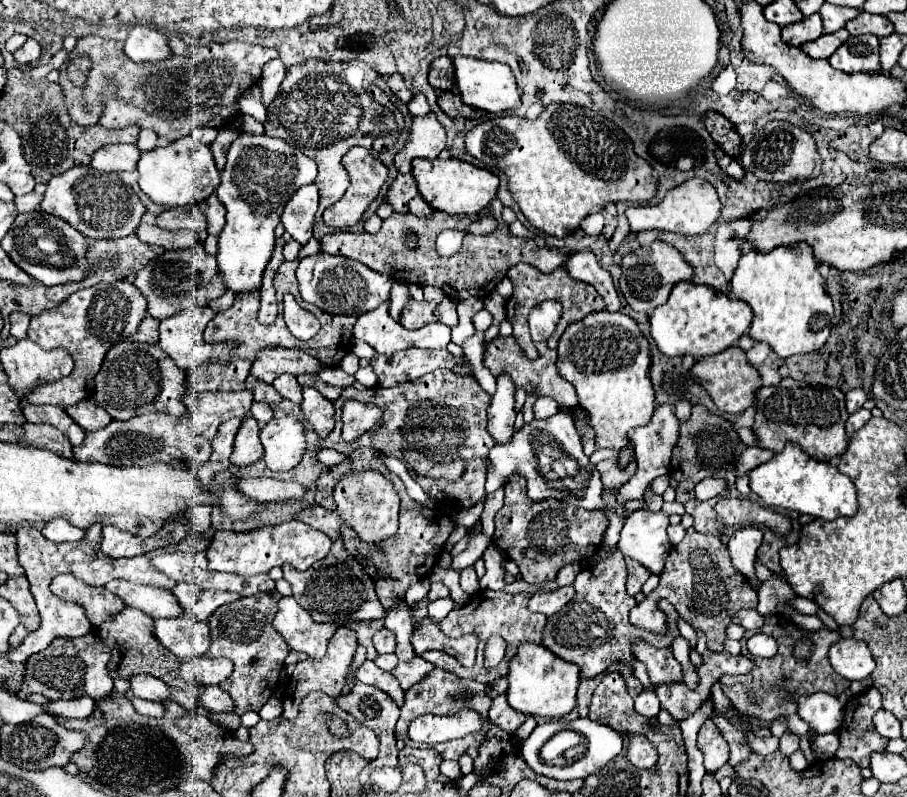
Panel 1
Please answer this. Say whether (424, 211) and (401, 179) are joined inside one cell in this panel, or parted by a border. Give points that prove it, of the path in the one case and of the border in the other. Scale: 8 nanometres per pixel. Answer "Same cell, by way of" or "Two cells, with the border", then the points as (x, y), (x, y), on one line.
Two cells, with the border (409, 211), (410, 200), (419, 195)

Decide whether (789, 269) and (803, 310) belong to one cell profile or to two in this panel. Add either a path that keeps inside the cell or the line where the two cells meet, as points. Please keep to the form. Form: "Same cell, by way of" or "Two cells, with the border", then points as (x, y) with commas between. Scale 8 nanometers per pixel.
Same cell, by way of (793, 289)

